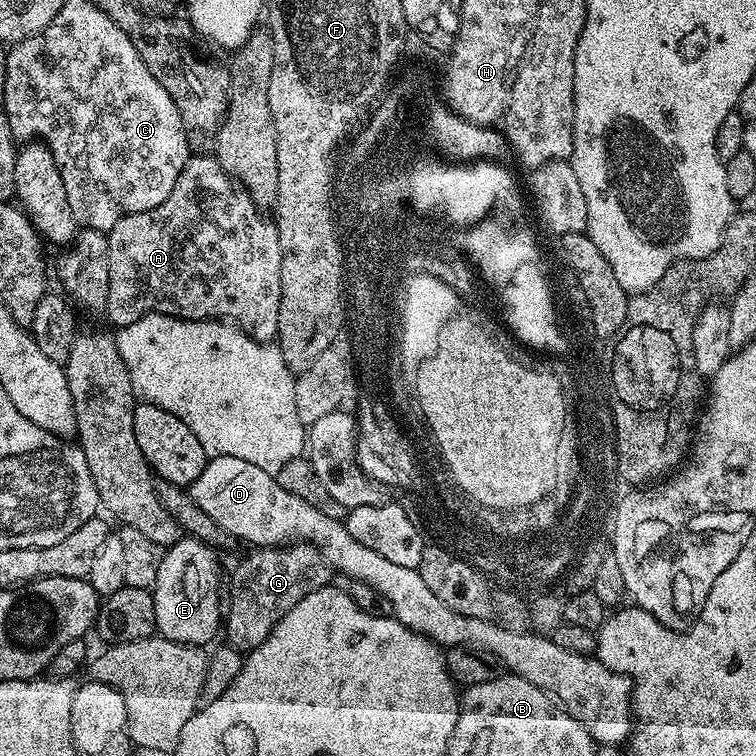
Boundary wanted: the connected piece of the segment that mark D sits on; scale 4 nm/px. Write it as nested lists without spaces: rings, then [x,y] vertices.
[[[229,456],[211,457],[202,474],[194,478],[194,482],[190,485],[190,493],[198,508],[210,518],[214,518],[214,522],[218,522],[218,526],[226,530],[229,537],[241,536],[246,543],[252,544],[248,546],[256,548],[274,548],[299,540],[305,544],[313,544],[322,554],[329,569],[336,571],[337,568],[348,580],[361,580],[374,586],[374,590],[378,590],[378,594],[382,594],[382,598],[390,602],[392,616],[403,622],[410,630],[441,646],[471,646],[489,656],[496,656],[511,675],[520,676],[526,682],[548,693],[555,703],[571,714],[589,732],[597,745],[620,746],[631,737],[634,717],[632,715],[632,682],[628,677],[610,670],[602,661],[597,660],[595,655],[570,654],[570,650],[562,650],[562,646],[554,646],[554,642],[547,635],[537,634],[532,630],[526,632],[506,630],[491,619],[470,618],[466,614],[458,614],[450,610],[450,606],[446,606],[446,602],[442,602],[442,598],[437,598],[430,590],[430,586],[422,582],[422,574],[417,569],[398,566],[394,562],[389,562],[387,558],[382,558],[382,554],[377,554],[374,550],[366,550],[366,546],[350,538],[347,523],[322,514],[314,506],[302,502],[302,498],[282,490],[282,486],[278,486],[275,475],[261,470],[259,466],[254,466],[254,462],[246,462],[246,458]]]

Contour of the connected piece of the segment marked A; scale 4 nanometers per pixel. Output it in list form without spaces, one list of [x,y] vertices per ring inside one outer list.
[[[189,155],[186,166],[182,166],[182,174],[178,174],[178,182],[174,182],[174,190],[158,206],[145,212],[132,212],[123,216],[115,226],[108,229],[108,258],[110,278],[106,306],[104,312],[117,329],[125,328],[130,322],[138,322],[148,312],[164,312],[168,316],[179,316],[182,320],[223,320],[235,322],[254,340],[272,342],[278,330],[278,306],[280,305],[280,275],[282,274],[282,250],[278,242],[278,230],[271,219],[263,216],[261,209],[252,201],[252,196],[245,188],[241,188],[235,179],[227,176],[218,163],[215,155]]]

